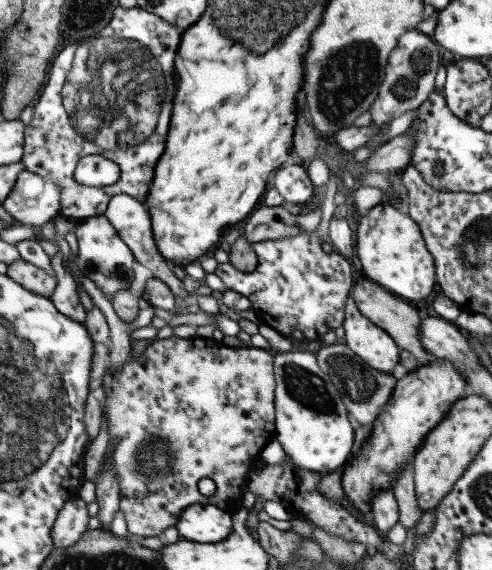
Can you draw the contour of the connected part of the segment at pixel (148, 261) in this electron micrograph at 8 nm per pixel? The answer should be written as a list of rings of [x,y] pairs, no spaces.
[[[117,194],[110,197],[103,215],[107,217],[110,226],[117,232],[120,240],[130,249],[132,256],[138,264],[142,264],[144,268],[148,268],[154,278],[163,282],[170,289],[174,298],[178,298],[178,300],[183,299],[186,303],[192,301],[189,299],[186,290],[182,287],[182,281],[170,271],[170,264],[165,261],[165,258],[156,248],[149,215],[146,212],[145,206],[139,204],[135,198],[127,194]]]

